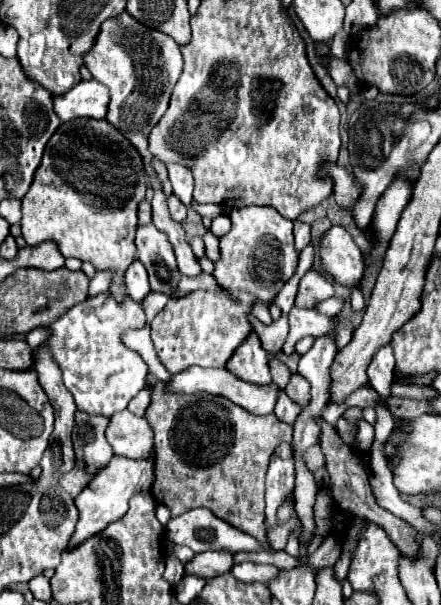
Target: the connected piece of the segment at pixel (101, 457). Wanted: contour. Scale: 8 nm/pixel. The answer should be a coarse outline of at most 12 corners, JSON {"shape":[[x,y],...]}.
{"shape":[[75,414],[75,458],[91,476],[113,456],[109,418]]}

